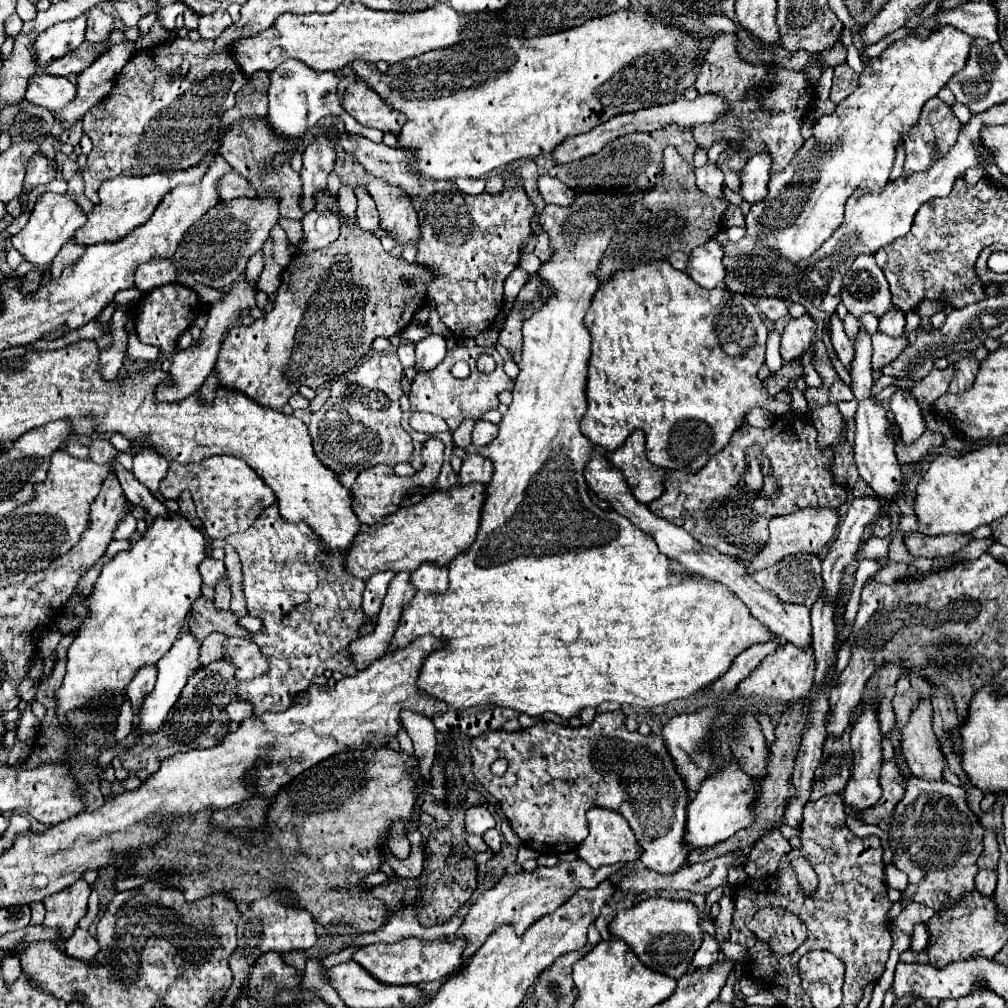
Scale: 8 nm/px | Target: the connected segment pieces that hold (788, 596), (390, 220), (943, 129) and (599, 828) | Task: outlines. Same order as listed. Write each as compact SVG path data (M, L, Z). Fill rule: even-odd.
M797 555L797 561L779 561L773 567L767 567L763 571L749 571L753 575L753 579L773 591L781 601L785 603L803 603L807 607L811 607L817 599L817 595L823 589L823 577L821 577L821 561L815 559L815 555Z
M379 177L367 185L367 191L375 199L381 229L385 229L401 245L417 245L421 241L421 231L411 199L403 195L399 187L393 187Z
M937 97L929 99L925 103L923 111L921 111L921 117L919 117L917 125L905 137L905 169L903 169L903 177L909 177L911 173L919 173L919 171L931 167L931 161L944 156L957 141L959 127L961 127L961 121L955 117L955 113L941 99L937 99Z
M589 809L587 811L587 821L589 821L589 837L575 849L579 859L589 863L591 867L603 867L603 865L617 865L617 863L627 863L627 861L637 861L641 857L641 849L635 841L635 835L627 821L611 809Z

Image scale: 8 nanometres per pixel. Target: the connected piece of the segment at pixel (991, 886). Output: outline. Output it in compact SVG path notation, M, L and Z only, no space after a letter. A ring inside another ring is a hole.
M979 871L975 877L975 891L979 891L985 897L991 897L995 893L997 883L997 871Z

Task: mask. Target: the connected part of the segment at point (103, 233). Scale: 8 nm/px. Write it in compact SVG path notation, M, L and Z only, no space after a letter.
M219 141L213 145L211 153L203 159L203 163L199 163L197 167L191 167L187 171L177 171L177 173L153 173L147 177L115 177L109 179L107 183L103 183L99 187L99 203L93 207L91 213L87 213L87 223L75 231L73 241L77 241L79 245L95 245L95 243L105 243L105 241L119 241L119 237L125 237L127 233L131 233L131 229L143 225L143 221L147 221L147 217L151 217L151 213L155 211L155 207L159 205L159 201L163 199L165 193L169 193L171 189L175 189L181 183L199 183L207 171L207 165L211 161L213 155L219 153Z

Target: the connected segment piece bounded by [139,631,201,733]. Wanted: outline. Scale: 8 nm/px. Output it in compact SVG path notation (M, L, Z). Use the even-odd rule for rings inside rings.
M185 631L185 633L179 635L179 639L171 647L171 651L163 659L159 659L159 663L157 663L157 671L159 673L157 673L155 689L153 689L151 695L145 697L145 705L141 709L141 725L139 725L141 733L145 733L145 731L157 731L163 725L163 721L169 715L171 707L179 699L179 695L181 695L187 679L199 669L199 649L201 649L201 641L197 641L191 631Z

